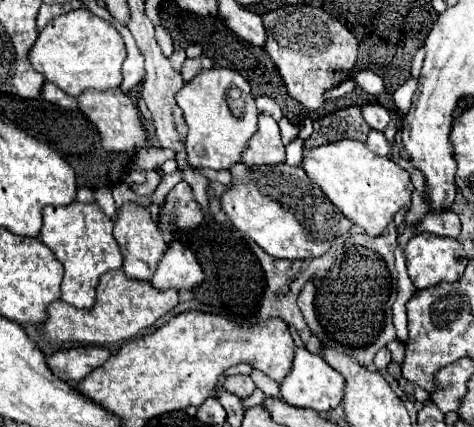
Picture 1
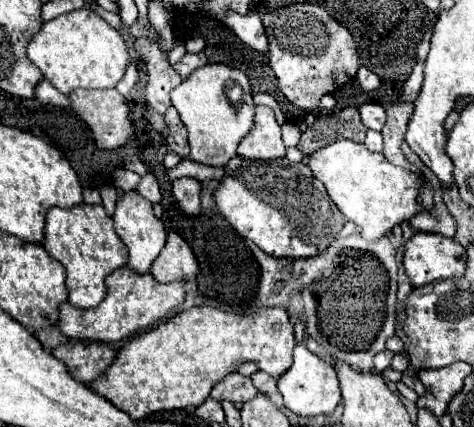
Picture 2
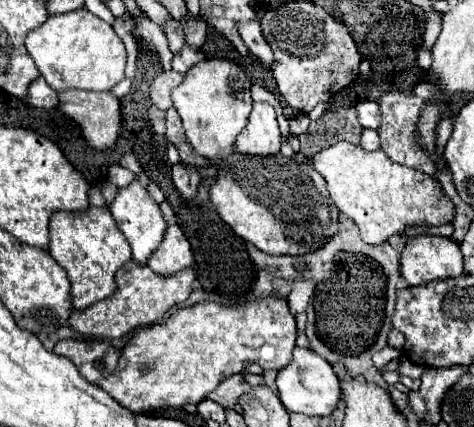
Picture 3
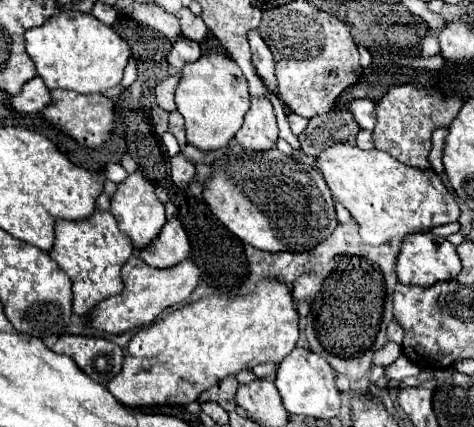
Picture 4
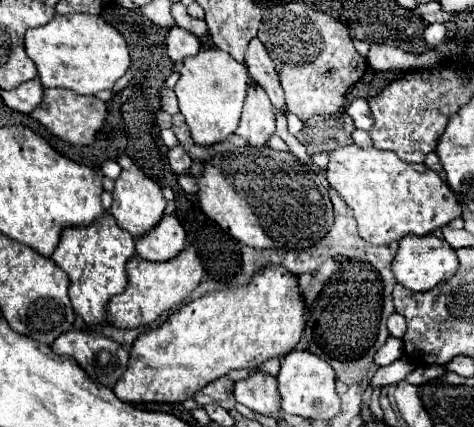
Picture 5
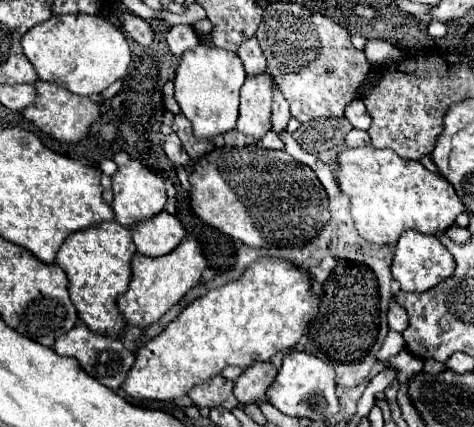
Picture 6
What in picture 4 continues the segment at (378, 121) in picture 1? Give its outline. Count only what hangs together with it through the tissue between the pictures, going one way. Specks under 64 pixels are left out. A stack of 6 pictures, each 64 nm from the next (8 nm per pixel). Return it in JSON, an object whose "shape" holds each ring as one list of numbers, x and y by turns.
{"shape":[[368,98,354,100,350,104,350,110,354,112,354,118,360,124,360,128,366,128,366,130,374,128,374,124,376,124,376,104,372,100,368,100]]}

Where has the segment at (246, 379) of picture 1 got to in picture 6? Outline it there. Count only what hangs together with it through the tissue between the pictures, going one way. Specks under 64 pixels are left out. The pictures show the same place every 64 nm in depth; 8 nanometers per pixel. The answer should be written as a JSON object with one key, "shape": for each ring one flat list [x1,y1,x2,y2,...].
{"shape":[[214,376,212,380,198,384,196,388,192,388,188,392,188,396,192,398,192,402,200,408,216,408,222,406,226,410,234,410,238,406,236,396,232,394,232,386,234,382,224,378,224,376]]}

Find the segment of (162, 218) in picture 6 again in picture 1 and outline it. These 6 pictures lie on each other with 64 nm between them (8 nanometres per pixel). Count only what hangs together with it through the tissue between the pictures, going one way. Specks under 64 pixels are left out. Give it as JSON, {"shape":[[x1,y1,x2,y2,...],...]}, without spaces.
{"shape":[[178,240,166,250,166,256,160,260,158,270,152,278,152,286,158,290,192,290,204,282,204,272,190,252,190,248,182,246]]}

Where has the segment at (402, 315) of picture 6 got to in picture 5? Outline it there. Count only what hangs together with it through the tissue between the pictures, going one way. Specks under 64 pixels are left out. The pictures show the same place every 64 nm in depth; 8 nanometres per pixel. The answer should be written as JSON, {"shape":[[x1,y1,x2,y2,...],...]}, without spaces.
{"shape":[[392,314,388,318,388,332,394,336,394,338,404,338,404,332,406,332,406,324,404,324,404,318,400,314]]}

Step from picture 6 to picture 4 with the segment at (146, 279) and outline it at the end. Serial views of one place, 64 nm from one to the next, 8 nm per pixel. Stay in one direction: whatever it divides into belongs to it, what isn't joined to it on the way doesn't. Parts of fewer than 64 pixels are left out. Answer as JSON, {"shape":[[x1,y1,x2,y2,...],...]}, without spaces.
{"shape":[[134,254,130,256,130,260,122,266,122,282,124,282,124,290,118,296,110,296,106,300,102,300,90,316,86,316,86,324,90,324,92,328,96,328,98,332,104,334,124,334,142,326,150,326,158,320,158,316,168,310,174,304,184,302,196,288,200,280,200,270,192,260,186,260,184,264,178,264,176,268,166,268,166,270,158,270,158,268,148,268,148,264,144,264,144,260]]}

